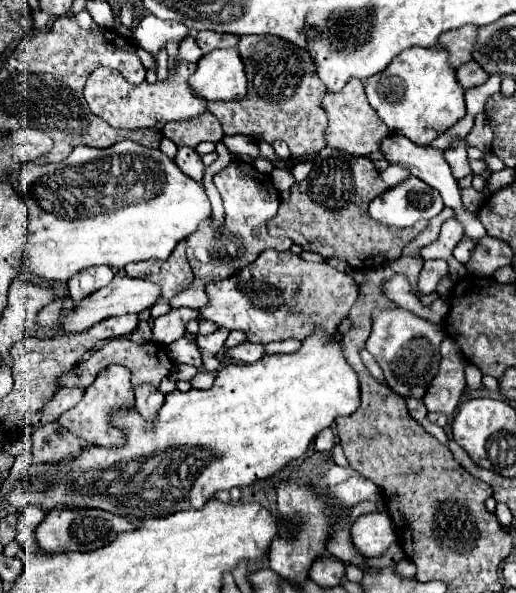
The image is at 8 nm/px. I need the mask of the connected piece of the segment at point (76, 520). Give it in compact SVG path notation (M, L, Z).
M54 508L36 528L36 540L40 550L44 550L46 554L60 554L60 552L74 552L74 550L84 552L84 550L102 548L104 544L114 540L116 534L134 530L134 528L136 526L130 524L126 518L112 516L110 512L104 512L98 508L74 508L74 510Z

